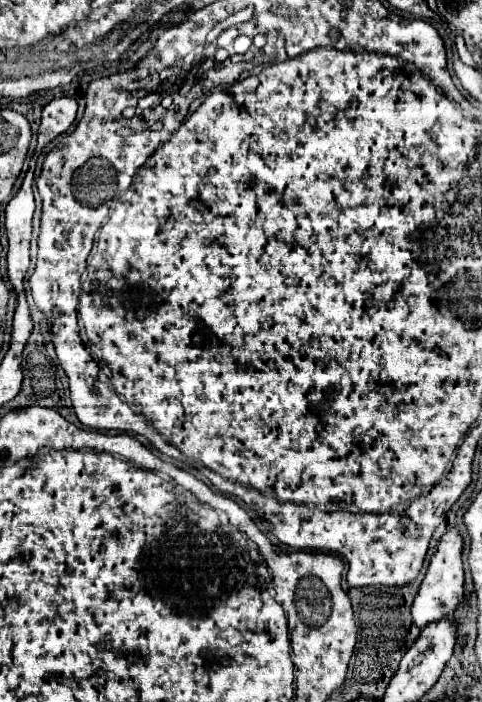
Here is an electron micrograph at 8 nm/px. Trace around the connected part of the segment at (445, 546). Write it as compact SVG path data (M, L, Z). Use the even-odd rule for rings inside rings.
M456 529L442 535L438 543L438 551L434 553L428 573L420 585L420 591L412 603L412 619L418 629L424 629L426 625L454 615L456 607L462 603L464 597L464 569L462 569L462 537Z

